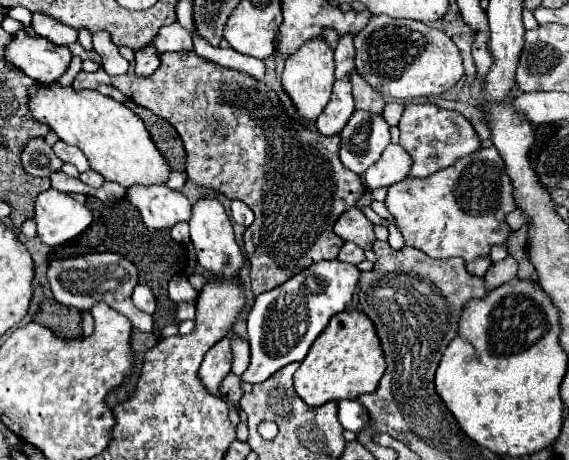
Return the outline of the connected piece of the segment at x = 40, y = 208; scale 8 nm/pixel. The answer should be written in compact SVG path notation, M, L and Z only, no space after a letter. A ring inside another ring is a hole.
M49 188L35 200L35 220L39 238L47 246L59 246L79 236L93 222L93 214L69 194Z

